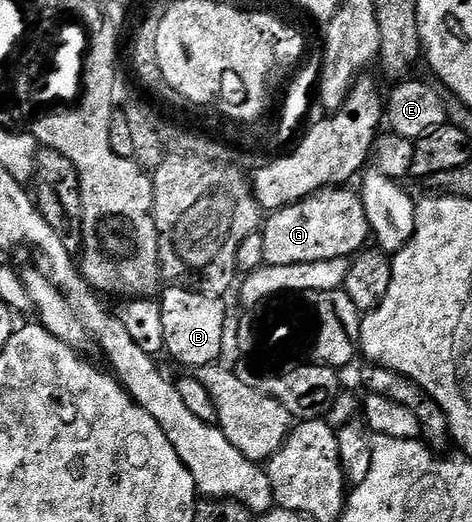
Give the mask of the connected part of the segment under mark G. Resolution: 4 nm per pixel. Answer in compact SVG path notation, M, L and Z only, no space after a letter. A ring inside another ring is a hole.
M332 187L319 189L311 197L301 199L284 209L276 209L271 217L262 222L263 235L263 263L277 267L289 267L289 263L313 263L314 261L328 261L329 259L351 259L368 244L371 237L369 219L365 215L363 198L351 187Z

